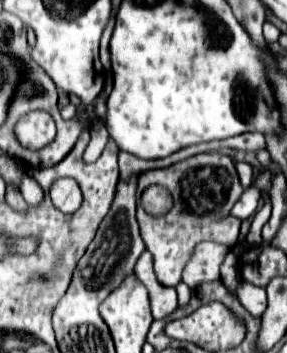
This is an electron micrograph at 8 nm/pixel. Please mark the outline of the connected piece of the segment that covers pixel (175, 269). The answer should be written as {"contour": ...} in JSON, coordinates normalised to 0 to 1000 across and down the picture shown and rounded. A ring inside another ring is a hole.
{"contour":[[[763,431],[686,436],[589,476],[540,482],[540,521],[561,521],[582,538],[596,538],[610,584],[582,606],[519,612],[491,589],[484,564],[474,620],[491,646],[491,674],[505,686],[505,703],[533,720],[540,776],[554,799],[575,810],[617,810],[631,799],[631,765],[652,748],[679,691],[707,680],[742,680],[812,697],[812,686],[826,686],[840,623],[791,606],[812,589],[812,578],[833,567],[847,527],[833,521],[812,453]],[[770,612],[791,618],[770,623]]]}

